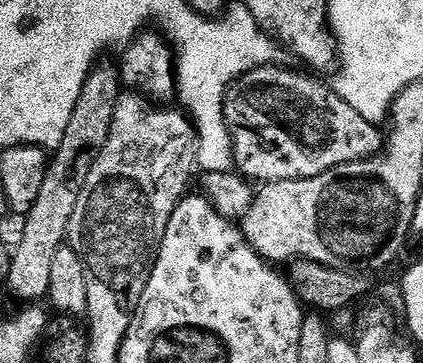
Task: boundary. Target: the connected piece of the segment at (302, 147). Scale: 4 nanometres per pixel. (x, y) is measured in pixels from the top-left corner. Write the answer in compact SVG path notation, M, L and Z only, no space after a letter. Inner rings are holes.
M279 65L259 66L256 70L251 70L248 74L243 74L232 86L227 87L227 99L223 102L223 116L227 119L227 133L231 135L231 147L235 150L234 165L237 167L238 173L242 174L244 178L254 180L259 184L276 182L277 180L312 178L313 176L321 176L321 172L332 170L341 164L361 162L365 158L374 158L376 154L382 151L385 145L385 138L376 123L365 120L365 116L353 112L353 108L349 108L349 104L345 104L345 100L341 100L341 96L335 93L334 89L328 83L326 86L325 83L318 82L315 78L310 78L310 76L315 77L310 73L307 73L308 75L298 74L295 70L286 70L285 67Z

